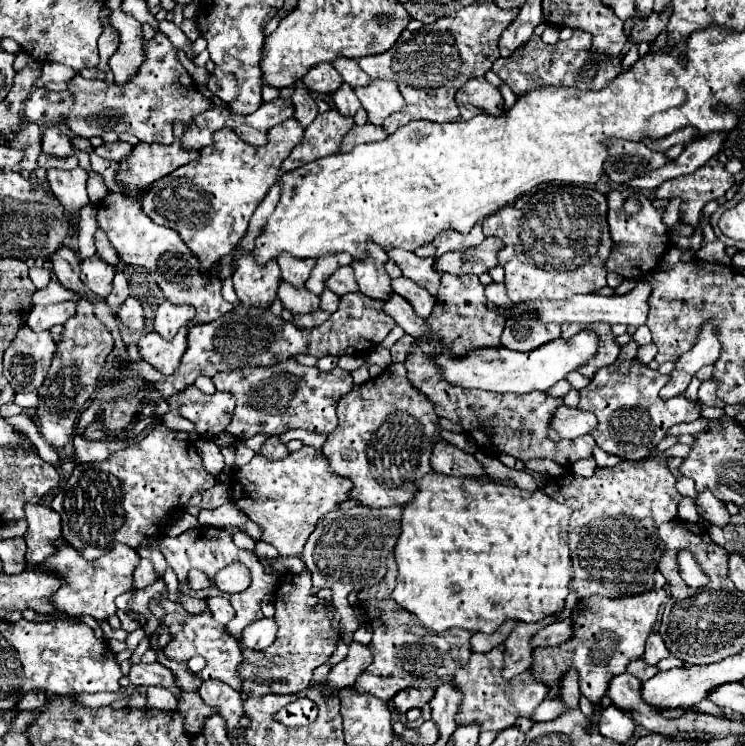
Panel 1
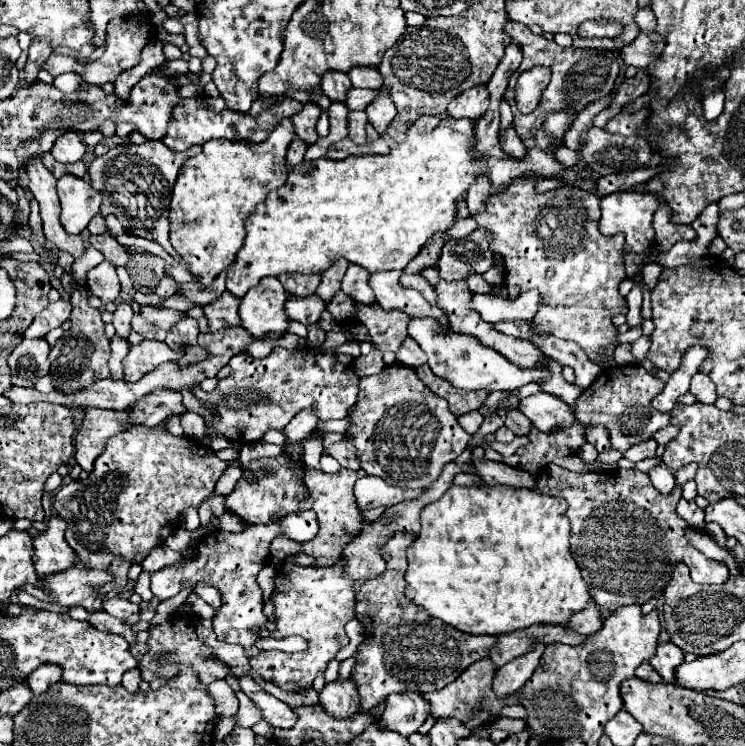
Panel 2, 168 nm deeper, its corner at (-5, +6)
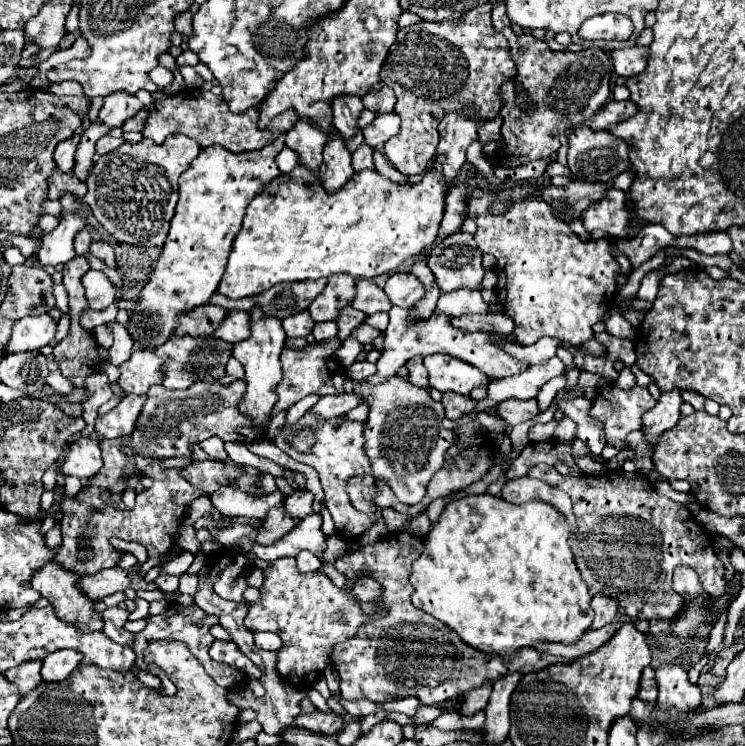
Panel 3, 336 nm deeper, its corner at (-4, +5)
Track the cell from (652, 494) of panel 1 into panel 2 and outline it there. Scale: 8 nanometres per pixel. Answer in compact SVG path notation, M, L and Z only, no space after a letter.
M549 464L537 474L537 490L549 496L563 498L569 504L565 516L571 522L571 554L591 590L593 602L607 614L627 604L645 604L659 592L663 592L675 562L685 562L689 566L693 582L723 584L729 578L729 570L725 564L707 560L695 546L691 546L691 542L687 542L685 530L689 530L689 524L675 512L675 506L681 500L681 488L675 488L675 492L663 496L653 488L649 476L645 472L639 472L637 468L575 474Z

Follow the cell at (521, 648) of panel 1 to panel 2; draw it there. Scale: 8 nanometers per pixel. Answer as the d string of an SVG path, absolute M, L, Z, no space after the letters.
M535 644L531 652L519 656L519 658L511 660L509 664L505 664L503 668L499 668L493 678L495 694L499 694L499 698L507 698L509 694L521 690L523 684L531 678L531 674L539 666L539 658L541 658L543 650L545 650L545 646Z

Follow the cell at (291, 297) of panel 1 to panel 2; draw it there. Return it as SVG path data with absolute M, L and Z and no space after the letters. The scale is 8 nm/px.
M315 294L307 296L307 298L293 298L291 296L285 304L285 312L287 312L289 320L297 320L305 326L315 324L323 310L325 310L325 304Z

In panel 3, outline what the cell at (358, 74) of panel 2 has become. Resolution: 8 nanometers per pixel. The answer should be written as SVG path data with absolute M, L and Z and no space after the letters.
M382 85L380 89L370 89L366 95L362 95L364 107L374 113L394 111L394 99L394 91L388 85Z

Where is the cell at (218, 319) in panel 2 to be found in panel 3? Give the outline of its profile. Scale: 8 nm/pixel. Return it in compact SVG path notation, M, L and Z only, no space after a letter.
M240 309L228 311L220 327L212 333L212 337L222 339L226 343L238 343L246 339L246 335L250 335L250 313L240 311Z

